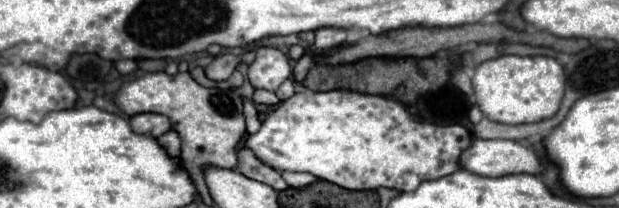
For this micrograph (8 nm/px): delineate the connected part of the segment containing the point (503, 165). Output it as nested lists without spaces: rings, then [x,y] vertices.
[[[472,138],[470,146],[460,154],[460,168],[478,176],[500,176],[500,174],[542,174],[544,166],[532,148],[514,140],[482,140]]]

